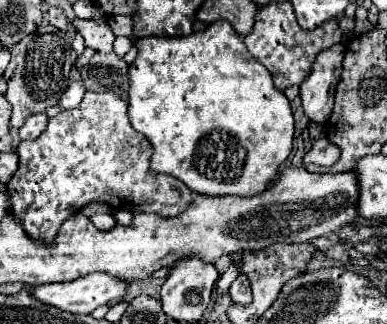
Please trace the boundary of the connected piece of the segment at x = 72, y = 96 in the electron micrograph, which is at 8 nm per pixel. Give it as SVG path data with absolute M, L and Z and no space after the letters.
M72 83L68 89L66 89L66 93L62 95L62 99L60 99L60 107L62 109L74 109L80 101L82 101L82 95L86 93L86 89L84 89L84 83Z

